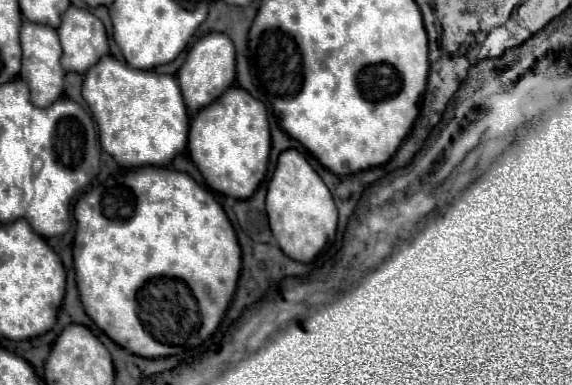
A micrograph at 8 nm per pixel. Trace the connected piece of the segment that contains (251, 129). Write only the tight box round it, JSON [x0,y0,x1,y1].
[189,86,269,200]

